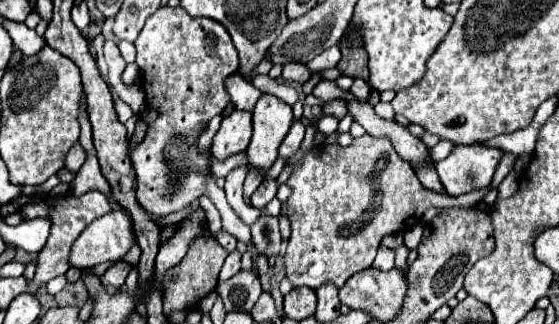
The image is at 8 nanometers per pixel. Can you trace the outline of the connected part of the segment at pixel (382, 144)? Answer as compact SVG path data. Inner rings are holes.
M370 134L354 138L352 146L346 148L342 148L340 144L336 146L322 144L308 154L296 152L290 158L290 162L296 162L294 172L286 182L288 186L292 186L292 194L286 200L288 202L286 214L292 224L292 236L288 240L284 264L286 264L286 276L290 278L292 286L318 288L324 282L332 280L336 282L338 288L342 288L352 274L372 266L382 236L408 232L412 226L422 222L422 214L432 206L450 208L450 206L478 204L484 198L484 194L491 190L490 186L487 186L458 198L452 198L448 194L436 194L420 184L420 180L414 174L414 168L408 166L408 162L404 162L392 150L388 138L374 138Z

